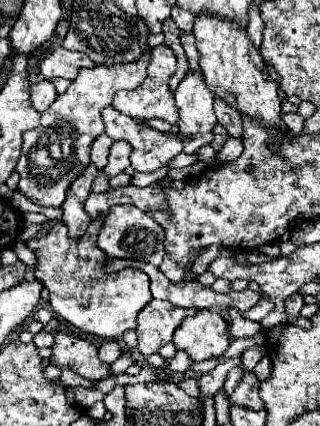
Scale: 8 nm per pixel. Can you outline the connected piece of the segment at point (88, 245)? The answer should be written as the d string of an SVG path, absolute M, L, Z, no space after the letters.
M93 221L83 237L71 239L67 225L55 223L45 237L30 240L26 246L37 255L39 263L35 275L49 289L49 303L63 319L85 333L105 339L121 339L123 331L137 327L137 313L151 301L149 277L131 267L115 273L105 271L109 257L95 245L101 225L101 221Z

